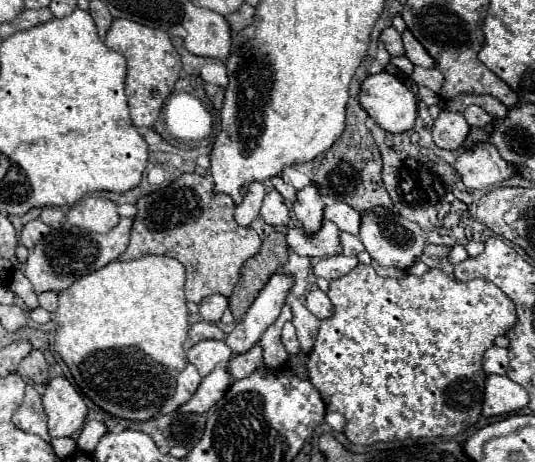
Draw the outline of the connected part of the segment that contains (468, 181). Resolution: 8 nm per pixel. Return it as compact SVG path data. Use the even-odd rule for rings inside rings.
M489 141L479 143L473 151L459 155L453 169L465 187L471 189L487 189L499 181L509 179L515 173L513 167L501 159L499 151Z

